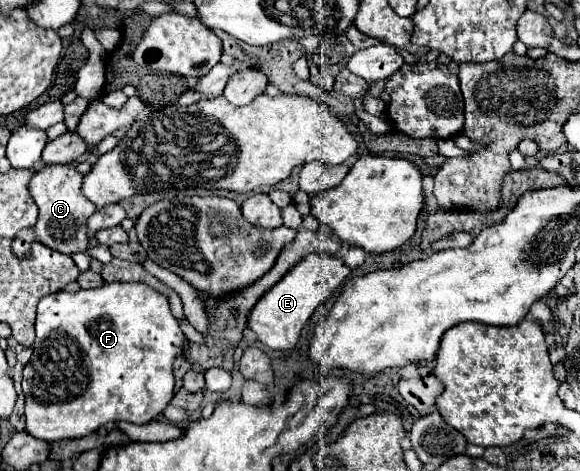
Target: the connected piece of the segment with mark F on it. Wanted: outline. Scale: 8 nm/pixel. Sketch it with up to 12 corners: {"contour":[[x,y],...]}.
{"contour":[[144,282],[40,300],[26,432],[152,422],[188,340]]}

